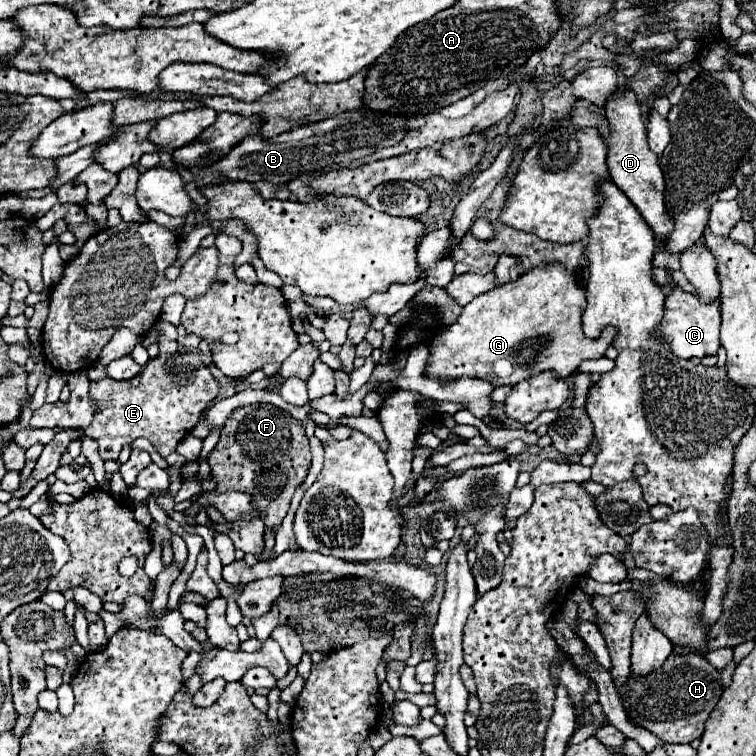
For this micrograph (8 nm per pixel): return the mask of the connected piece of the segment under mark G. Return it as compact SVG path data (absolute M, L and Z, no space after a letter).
M540 265L540 267L534 267L530 269L530 273L524 273L520 275L516 281L510 281L510 283L504 283L504 285L498 285L494 287L492 291L486 291L482 295L478 295L476 299L472 299L460 313L458 321L444 327L430 343L430 357L428 357L428 365L426 365L426 375L430 377L446 377L446 379L458 379L458 377L478 377L478 379L486 379L490 381L494 387L498 385L516 385L536 373L542 373L542 371L556 371L558 377L568 377L570 373L574 373L578 369L578 365L584 361L584 359L598 359L606 353L606 349L612 345L614 341L614 329L608 325L606 329L602 329L602 333L598 335L598 339L588 339L582 331L582 313L584 313L584 307L586 307L586 289L580 285L580 279L572 273L566 273L566 269L562 269L562 265Z

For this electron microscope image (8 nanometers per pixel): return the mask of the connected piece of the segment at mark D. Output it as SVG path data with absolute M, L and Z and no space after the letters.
M616 91L610 101L606 101L606 119L610 123L610 137L608 137L608 171L614 183L626 193L626 197L636 205L640 215L648 221L658 243L664 243L666 237L674 229L674 221L666 211L664 205L664 173L658 165L658 157L650 153L646 141L646 127L642 119L640 105L634 93L620 93Z

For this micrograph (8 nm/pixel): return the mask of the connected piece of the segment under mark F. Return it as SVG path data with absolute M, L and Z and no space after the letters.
M254 403L232 411L220 433L220 441L210 451L206 461L210 465L210 477L216 483L212 493L226 493L228 489L250 493L250 497L254 497L254 509L258 509L258 517L266 521L264 533L268 533L280 527L282 519L288 513L294 491L302 485L310 469L310 447L308 447L308 437L304 435L304 425L300 421L296 421L292 415L270 403Z

